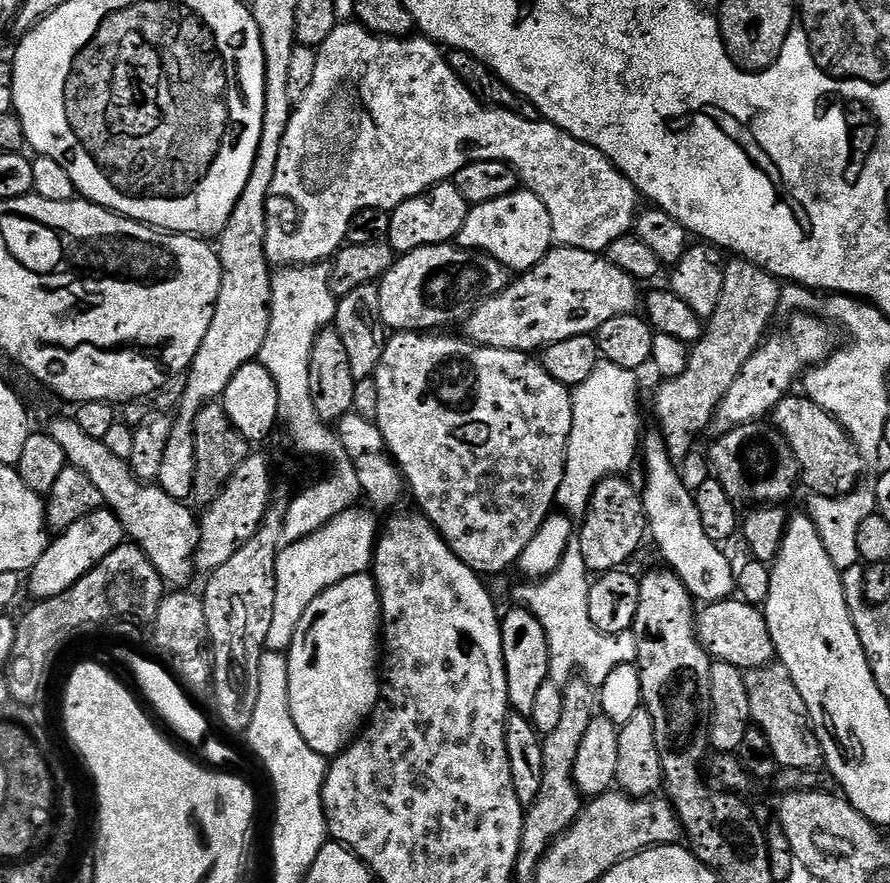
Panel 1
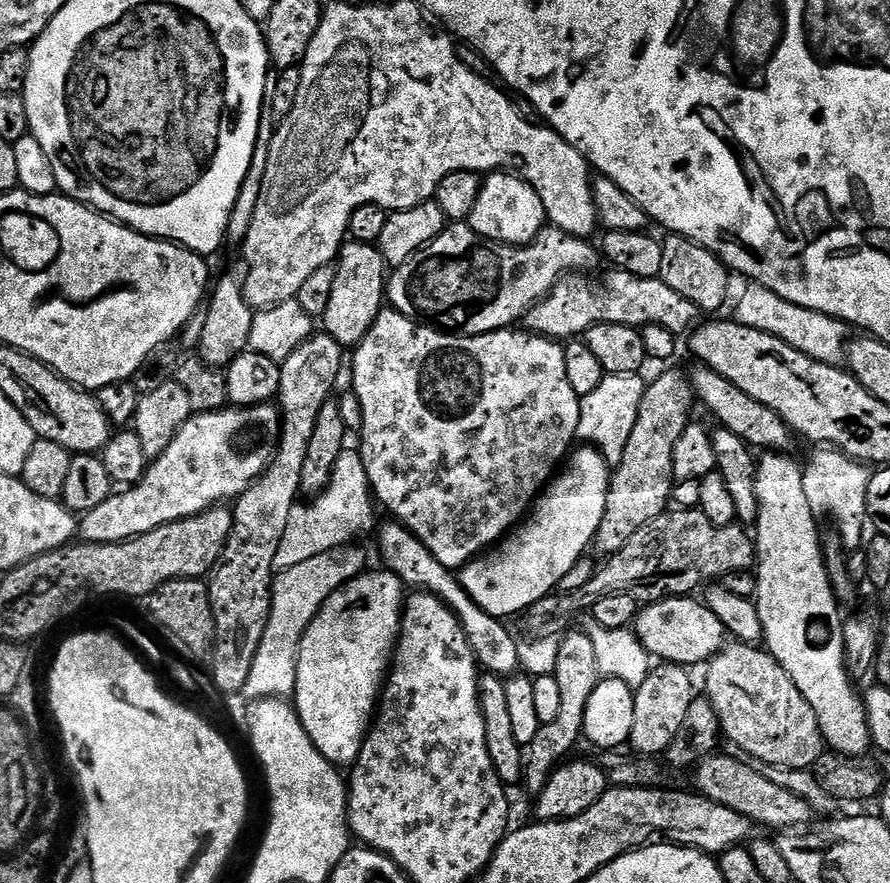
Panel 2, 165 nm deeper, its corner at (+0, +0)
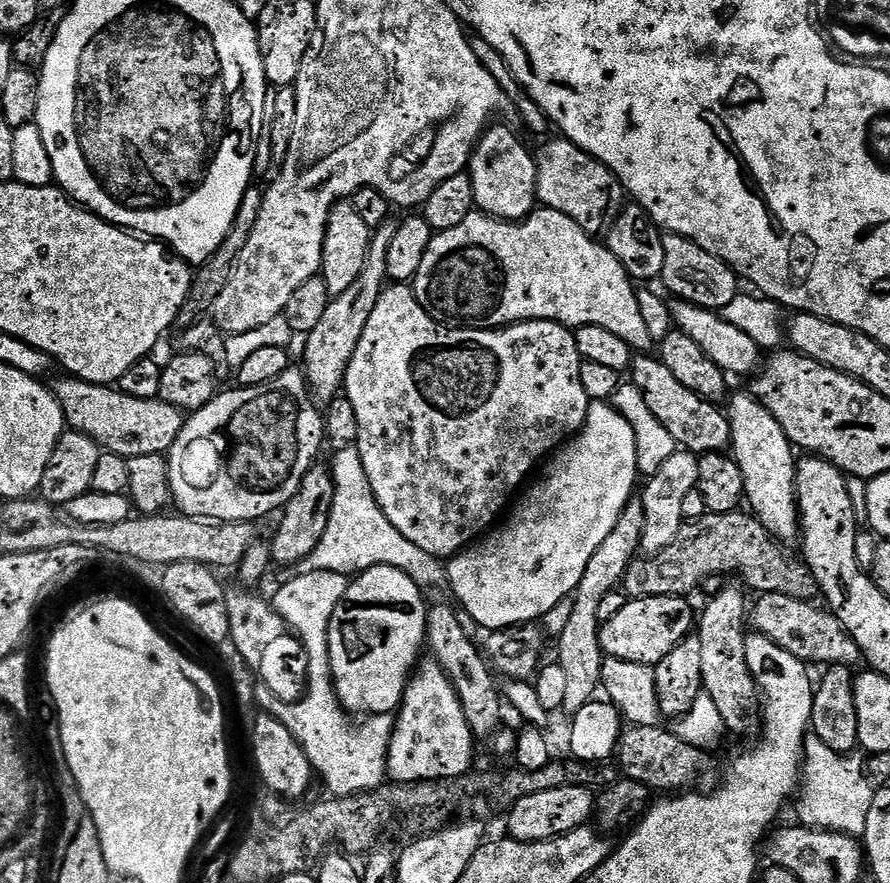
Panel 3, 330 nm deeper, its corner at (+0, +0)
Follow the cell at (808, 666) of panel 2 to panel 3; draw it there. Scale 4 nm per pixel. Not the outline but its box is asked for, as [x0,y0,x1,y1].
[726,392,801,542]

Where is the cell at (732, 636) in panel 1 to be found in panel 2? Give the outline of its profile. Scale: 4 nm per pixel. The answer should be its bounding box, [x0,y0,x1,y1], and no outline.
[634,598,726,666]

